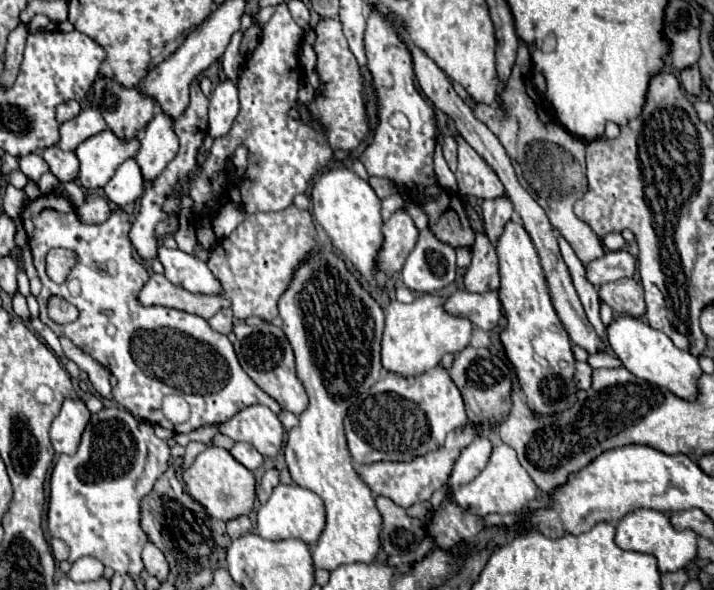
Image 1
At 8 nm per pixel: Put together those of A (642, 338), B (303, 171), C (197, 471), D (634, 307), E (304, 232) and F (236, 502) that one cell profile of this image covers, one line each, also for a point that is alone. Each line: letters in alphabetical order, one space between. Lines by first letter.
A
B
C F
D
E

